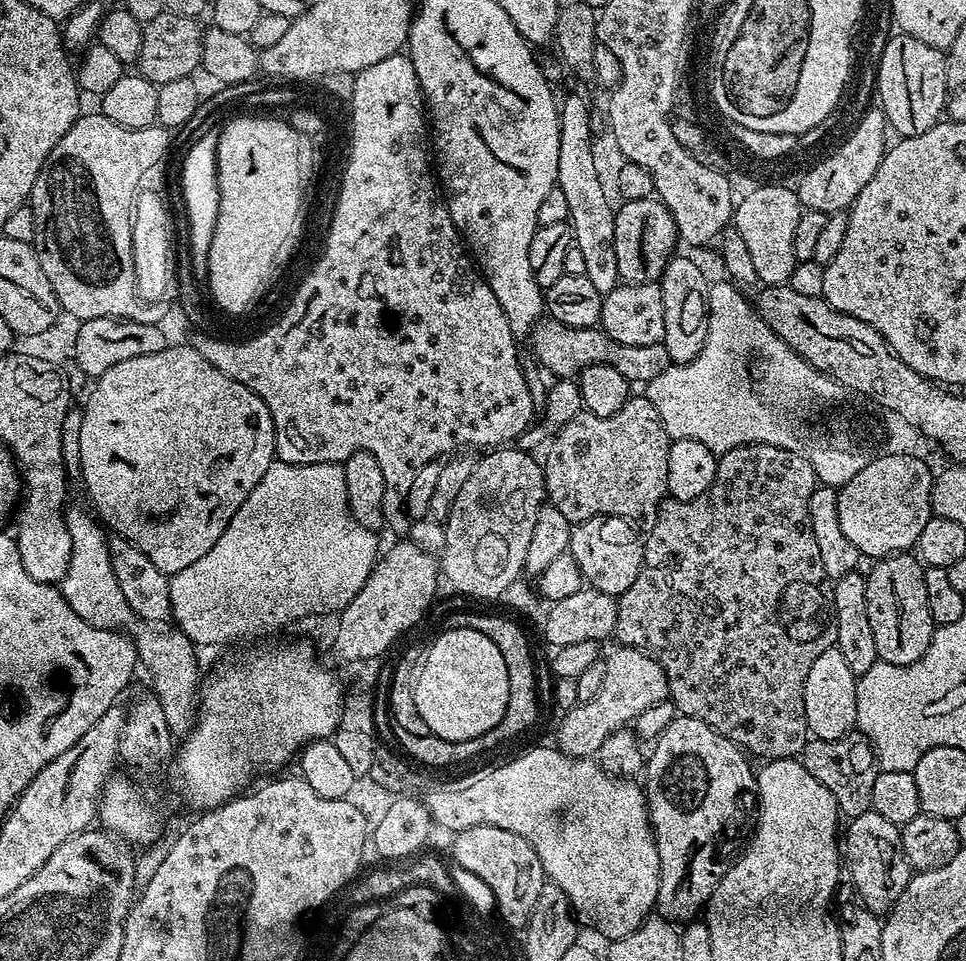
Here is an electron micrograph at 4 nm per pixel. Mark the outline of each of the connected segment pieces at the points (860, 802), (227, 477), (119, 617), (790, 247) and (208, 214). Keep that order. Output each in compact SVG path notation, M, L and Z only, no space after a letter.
M858 730L837 740L809 743L806 748L806 763L810 774L814 774L814 778L818 778L818 782L822 782L826 790L830 790L830 794L834 794L834 802L840 808L841 817L861 816L871 809L878 765L872 743Z
M169 346L158 354L146 354L142 358L118 362L110 366L106 374L95 377L93 384L96 385L93 386L88 401L82 404L84 417L80 431L79 479L84 479L84 488L92 499L91 507L95 515L106 524L108 520L107 527L112 527L113 533L123 536L138 550L142 550L142 554L146 554L146 558L150 558L150 562L154 562L154 566L158 566L158 570L162 570L170 578L178 574L178 570L186 570L186 566L198 562L202 554L206 554L206 550L210 550L210 546L214 546L214 542L222 538L222 530L230 526L230 518L238 514L238 506L242 506L242 502L250 498L250 490L254 490L254 486L262 482L262 474L270 470L276 459L276 431L270 418L270 410L266 410L266 402L262 402L262 398L258 398L254 390L242 386L242 382L234 382L234 378L222 374L218 366L210 366L210 362L206 362L206 358L202 358L202 354L198 354L198 350L191 346Z
M69 507L64 514L72 539L72 553L70 566L62 581L62 591L74 614L78 614L86 622L97 626L124 626L120 624L130 620L132 611L122 594L122 589L118 587L118 578L114 578L114 566L110 564L108 553L108 540L106 535L104 536L105 529L101 521L87 507L85 508Z
M764 189L755 196L739 199L734 208L734 227L746 241L746 250L754 261L757 281L761 285L787 284L792 279L798 263L794 254L794 229L802 209L789 192L780 189Z
M209 130L206 132L201 132L197 135L194 146L190 146L190 150L186 155L184 155L182 166L182 174L180 175L180 185L182 186L182 209L184 208L184 216L188 221L186 221L186 227L188 233L190 234L190 254L192 255L192 261L194 262L194 274L196 275L197 281L204 282L208 279L208 255L210 254L210 242L214 242L214 226L218 222L218 206L220 205L220 187L218 186L218 174L216 173L216 147L220 141L219 131Z

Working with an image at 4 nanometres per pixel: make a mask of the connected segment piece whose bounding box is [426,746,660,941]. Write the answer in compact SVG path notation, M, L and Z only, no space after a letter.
M551 747L532 748L529 752L524 752L521 756L506 761L501 768L480 772L477 776L464 776L461 780L452 780L449 784L442 785L441 788L433 787L426 796L428 813L432 815L433 825L437 829L445 828L448 834L461 832L470 826L489 824L490 826L498 826L502 830L510 830L514 834L526 838L526 842L530 842L530 846L534 846L534 854L538 854L538 858L542 862L545 877L551 883L556 884L558 890L562 890L562 894L566 894L566 898L572 903L572 910L577 917L584 919L585 916L602 935L608 936L609 941L614 941L638 930L638 926L642 926L642 922L653 915L656 908L658 886L660 885L660 863L658 862L656 839L652 833L652 823L648 817L648 801L644 798L643 787L635 779L607 776L595 759L567 756L565 752L560 751L559 747Z

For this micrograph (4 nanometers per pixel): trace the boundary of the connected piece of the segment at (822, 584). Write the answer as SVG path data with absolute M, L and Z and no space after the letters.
M743 444L734 450L723 453L716 461L716 477L710 486L710 490L706 490L706 494L702 494L693 500L673 500L666 498L660 504L660 509L656 515L656 521L652 527L647 529L646 535L643 537L644 561L640 567L638 578L634 578L634 586L630 586L630 590L626 590L618 597L618 618L616 619L615 639L625 648L636 648L640 652L646 652L654 657L662 666L662 670L666 674L666 682L668 683L668 700L677 709L679 715L692 716L696 720L706 722L714 731L720 729L720 716L732 716L732 720L736 720L736 724L744 724L744 716L748 716L748 684L780 684L780 676L792 676L792 668L810 668L814 666L814 661L821 654L826 654L826 650L835 648L836 635L838 634L838 626L836 625L836 607L832 601L832 584L829 581L826 570L822 566L822 558L818 554L818 542L814 542L814 530L812 529L812 519L808 511L810 510L810 494L814 494L814 490L818 487L818 470L812 465L811 459L807 455L799 456L799 451L790 448L779 448L774 445L766 444Z

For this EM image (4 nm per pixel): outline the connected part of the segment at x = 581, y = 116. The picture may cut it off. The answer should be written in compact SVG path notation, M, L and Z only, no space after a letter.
M570 94L560 102L560 136L557 187L569 203L568 222L573 243L585 259L586 274L601 295L609 293L620 282L618 258L614 251L615 209L600 182L592 146L592 118L587 102L578 94Z

